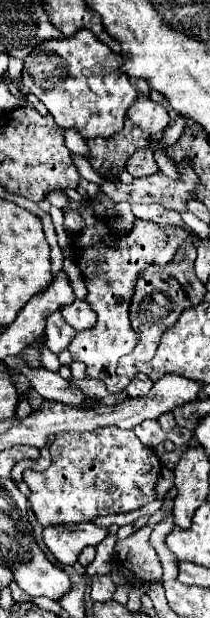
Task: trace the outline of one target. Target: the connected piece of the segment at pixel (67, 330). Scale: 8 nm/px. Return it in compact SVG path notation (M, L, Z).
M56 310L56 314L50 314L50 318L46 320L46 346L54 354L60 354L72 342L74 332L76 330L62 318L60 310Z

